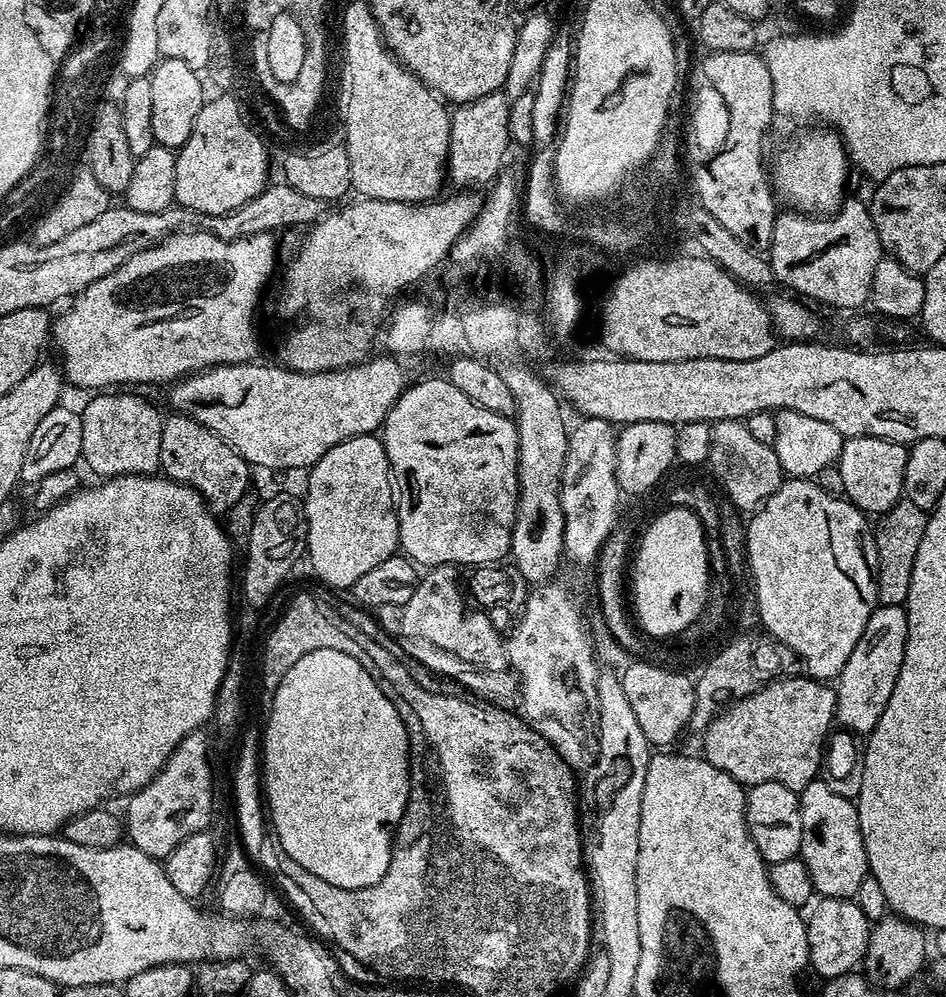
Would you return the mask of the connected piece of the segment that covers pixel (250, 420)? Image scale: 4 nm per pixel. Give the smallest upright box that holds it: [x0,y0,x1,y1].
[172,354,410,470]

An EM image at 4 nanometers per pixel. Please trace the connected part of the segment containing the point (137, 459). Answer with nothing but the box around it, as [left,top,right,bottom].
[80,390,165,478]

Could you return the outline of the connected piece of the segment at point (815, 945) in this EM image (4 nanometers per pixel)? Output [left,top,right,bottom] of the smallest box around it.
[807,897,872,980]

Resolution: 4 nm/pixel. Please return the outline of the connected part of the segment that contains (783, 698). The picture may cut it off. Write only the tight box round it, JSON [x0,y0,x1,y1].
[702,674,835,794]

